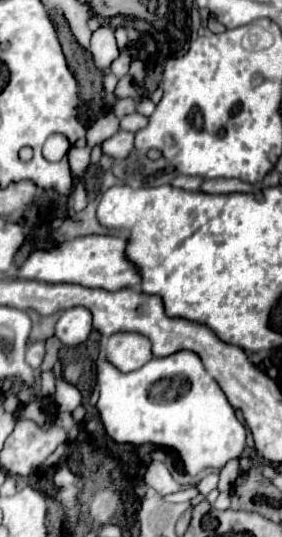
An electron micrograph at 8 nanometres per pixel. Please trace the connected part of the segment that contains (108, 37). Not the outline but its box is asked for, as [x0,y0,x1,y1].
[91,27,119,73]

